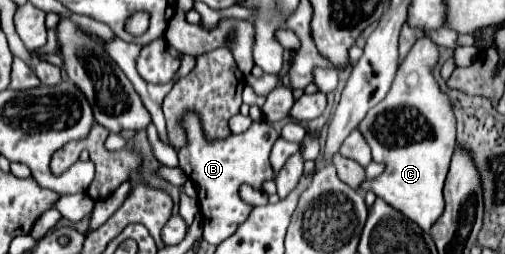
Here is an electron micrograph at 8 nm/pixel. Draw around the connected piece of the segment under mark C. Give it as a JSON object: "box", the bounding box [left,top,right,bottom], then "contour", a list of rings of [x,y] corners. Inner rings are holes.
{"box":[359,39,457,231],"contour":[[[417,39],[415,45],[409,49],[407,57],[403,59],[397,77],[393,81],[393,87],[389,89],[389,95],[373,109],[369,109],[367,117],[359,123],[359,131],[367,139],[371,147],[373,161],[381,161],[387,165],[387,169],[375,177],[373,181],[365,181],[361,185],[361,193],[373,191],[377,197],[385,199],[391,207],[397,207],[405,217],[413,219],[421,229],[429,231],[437,219],[445,211],[445,197],[443,197],[443,185],[449,173],[451,155],[457,141],[457,119],[453,113],[451,99],[445,91],[441,91],[433,69],[439,61],[439,45],[431,39]]]}

